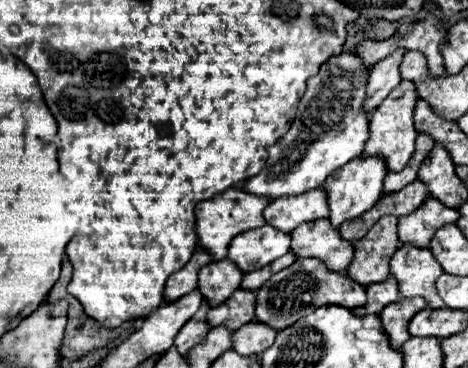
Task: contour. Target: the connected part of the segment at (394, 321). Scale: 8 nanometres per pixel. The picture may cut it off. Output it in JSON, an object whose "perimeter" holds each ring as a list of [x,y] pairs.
{"perimeter":[[[399,298],[381,312],[381,320],[385,324],[385,332],[391,338],[393,348],[399,350],[401,344],[405,344],[411,338],[411,334],[407,330],[409,320],[425,306],[427,306],[427,302],[421,298]]]}

